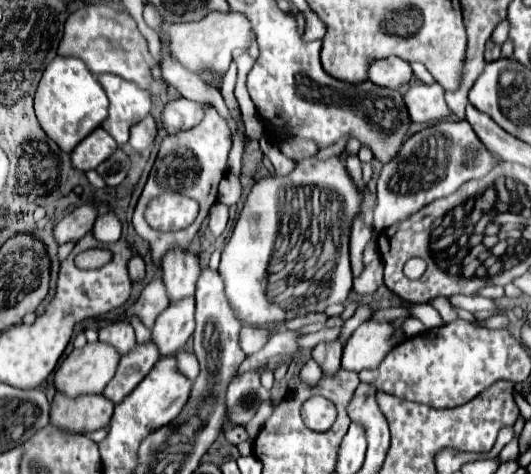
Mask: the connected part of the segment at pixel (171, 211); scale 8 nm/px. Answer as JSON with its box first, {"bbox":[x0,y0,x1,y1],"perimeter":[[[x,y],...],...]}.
{"bbox":[147,193,199,231],"perimeter":[[[165,193],[147,205],[147,213],[153,213],[153,229],[157,231],[185,229],[195,221],[197,211],[199,205],[179,193]]]}

